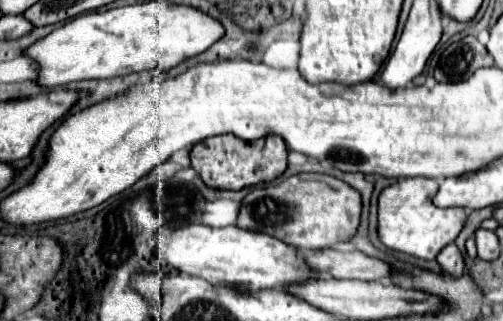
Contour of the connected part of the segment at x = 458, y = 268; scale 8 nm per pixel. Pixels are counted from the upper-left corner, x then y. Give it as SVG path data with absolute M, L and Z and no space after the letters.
M448 244L438 256L436 262L440 264L442 272L452 276L452 278L460 278L464 274L464 256L460 254L460 250L456 248L456 244Z

